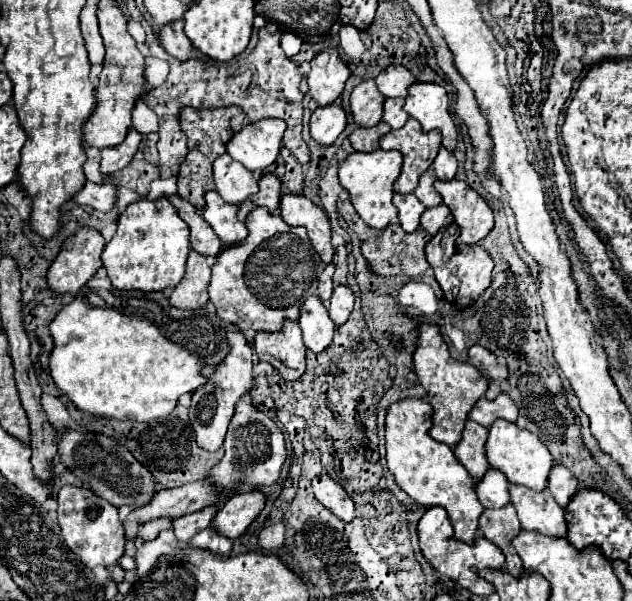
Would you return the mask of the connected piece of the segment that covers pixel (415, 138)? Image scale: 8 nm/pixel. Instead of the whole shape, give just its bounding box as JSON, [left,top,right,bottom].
[380,119,440,193]

